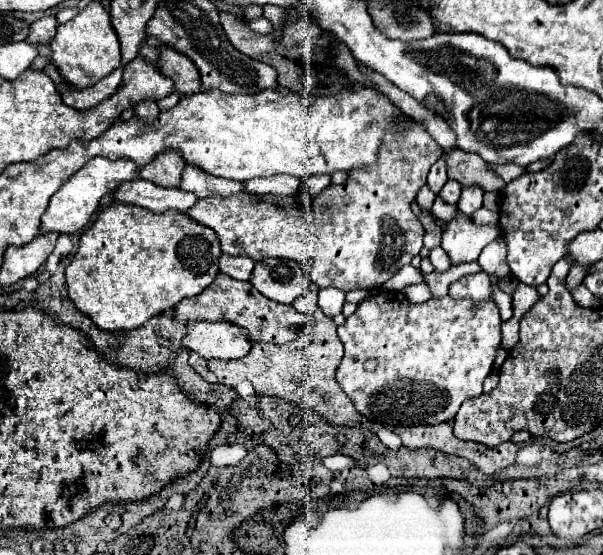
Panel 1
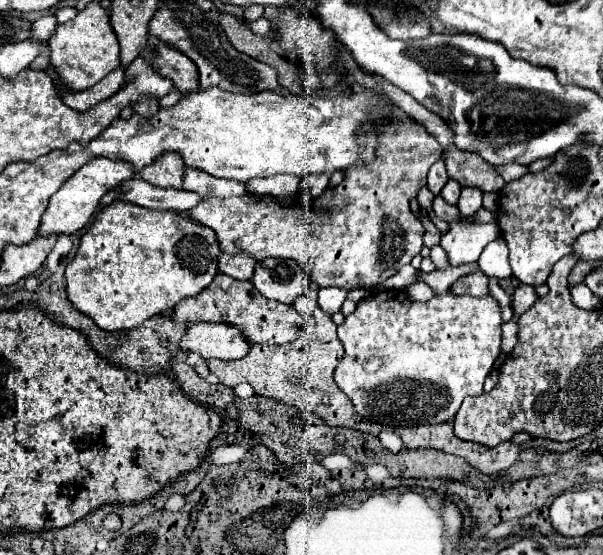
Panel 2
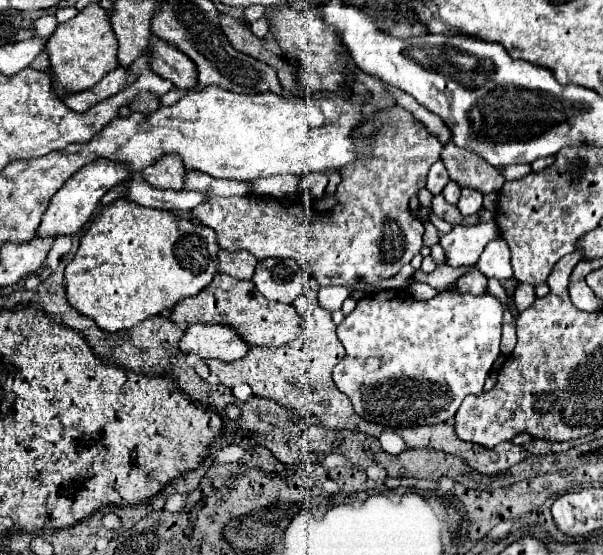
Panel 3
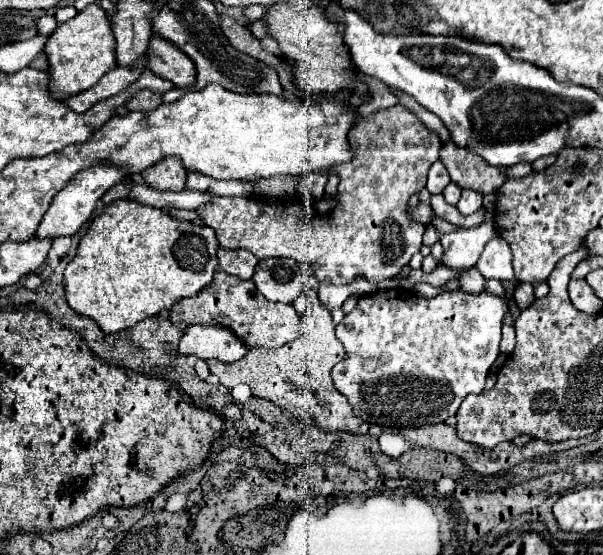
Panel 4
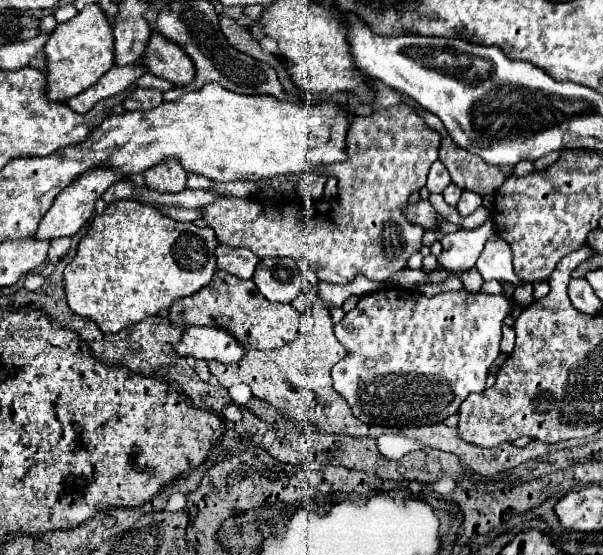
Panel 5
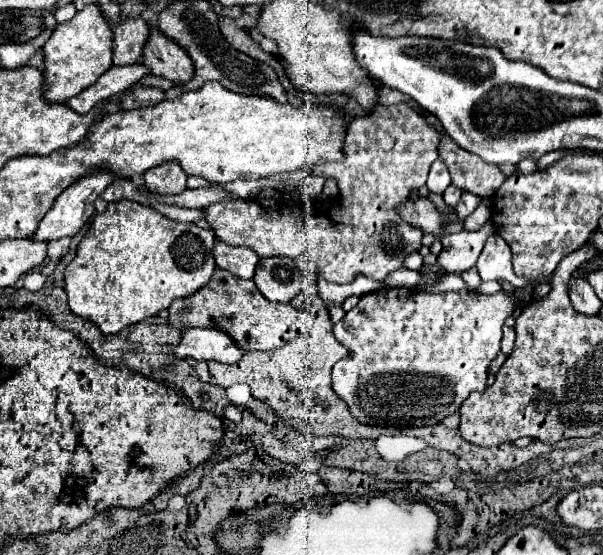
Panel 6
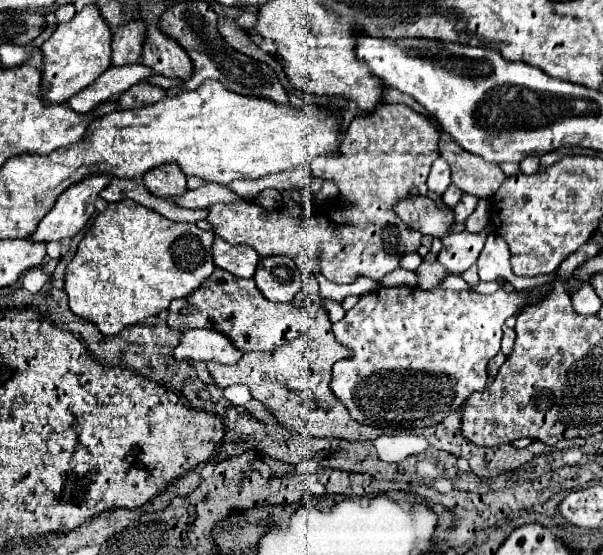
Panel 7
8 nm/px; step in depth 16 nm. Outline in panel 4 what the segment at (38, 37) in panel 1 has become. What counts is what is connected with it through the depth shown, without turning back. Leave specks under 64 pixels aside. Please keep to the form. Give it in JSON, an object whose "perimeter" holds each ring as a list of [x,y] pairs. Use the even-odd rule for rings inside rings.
{"perimeter":[[[42,16],[38,20],[38,34],[44,34],[44,36],[50,36],[54,32],[54,28],[58,26],[56,18],[54,16]]]}

